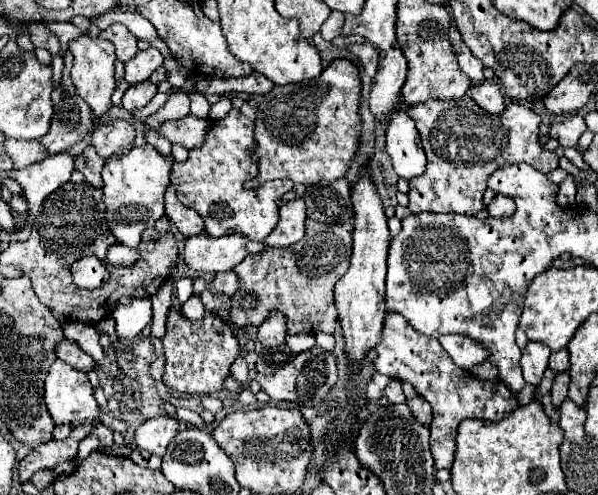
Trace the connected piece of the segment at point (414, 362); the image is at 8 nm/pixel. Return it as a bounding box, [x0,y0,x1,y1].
[375,312,519,468]

